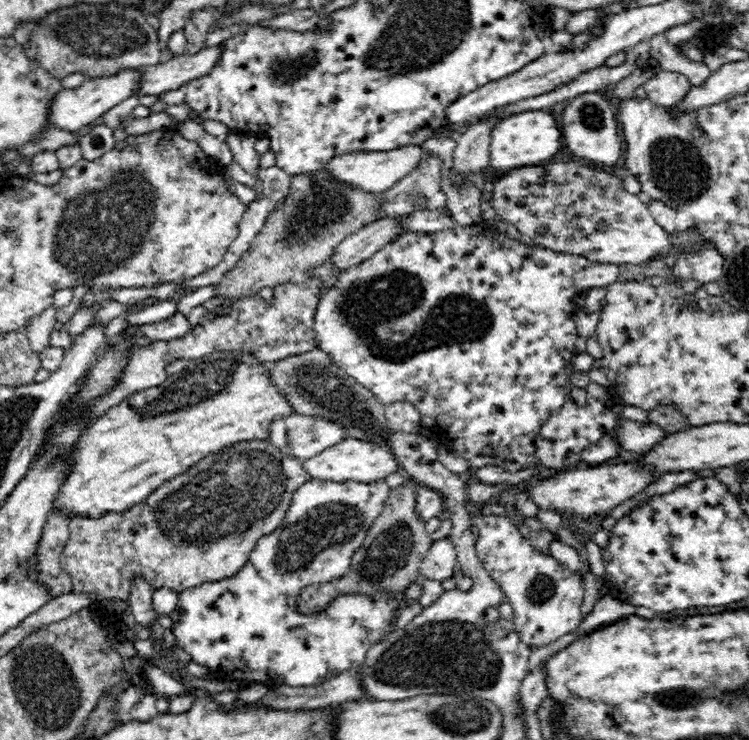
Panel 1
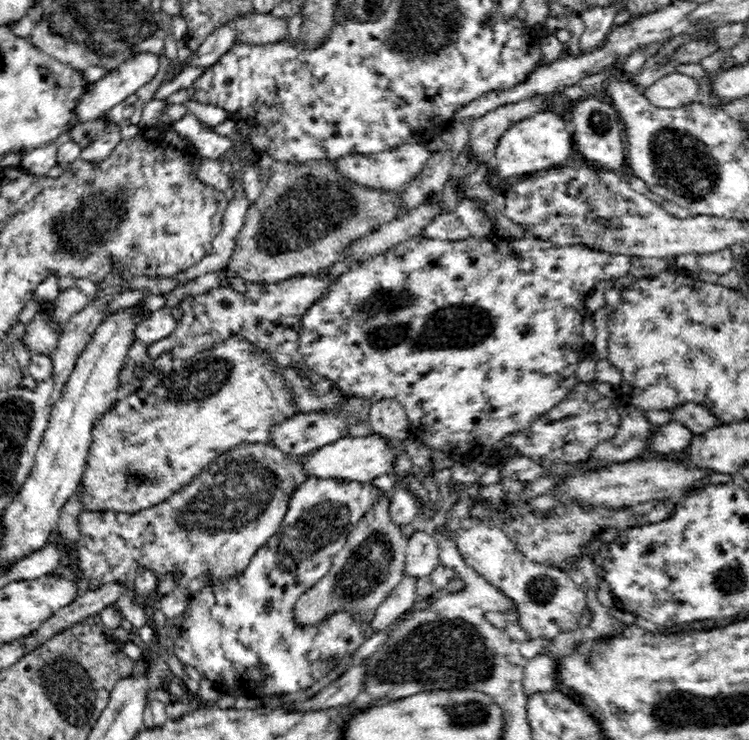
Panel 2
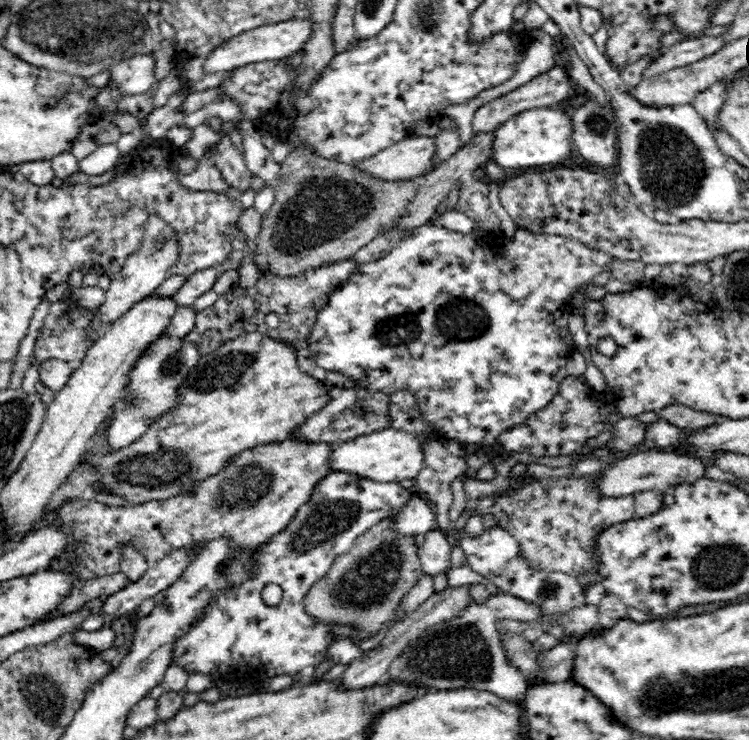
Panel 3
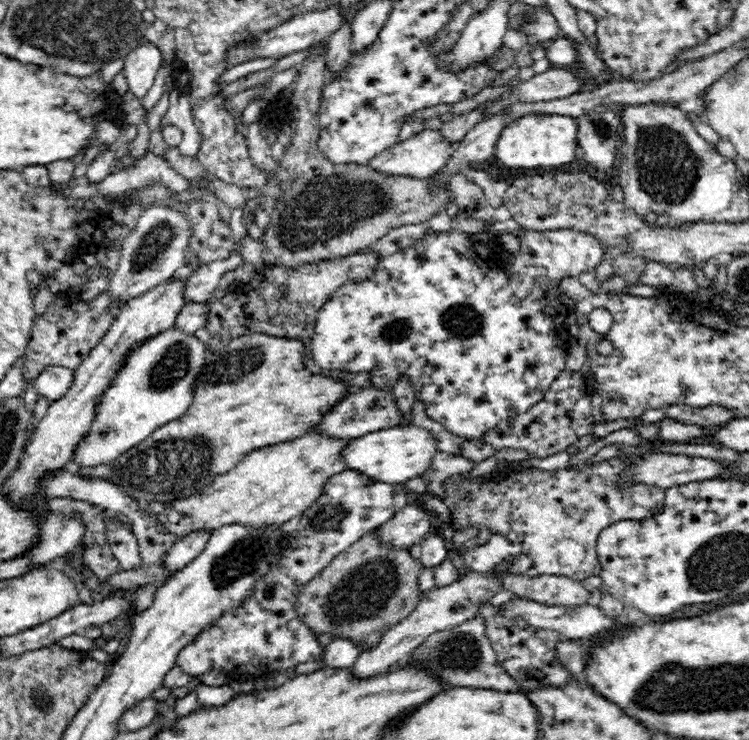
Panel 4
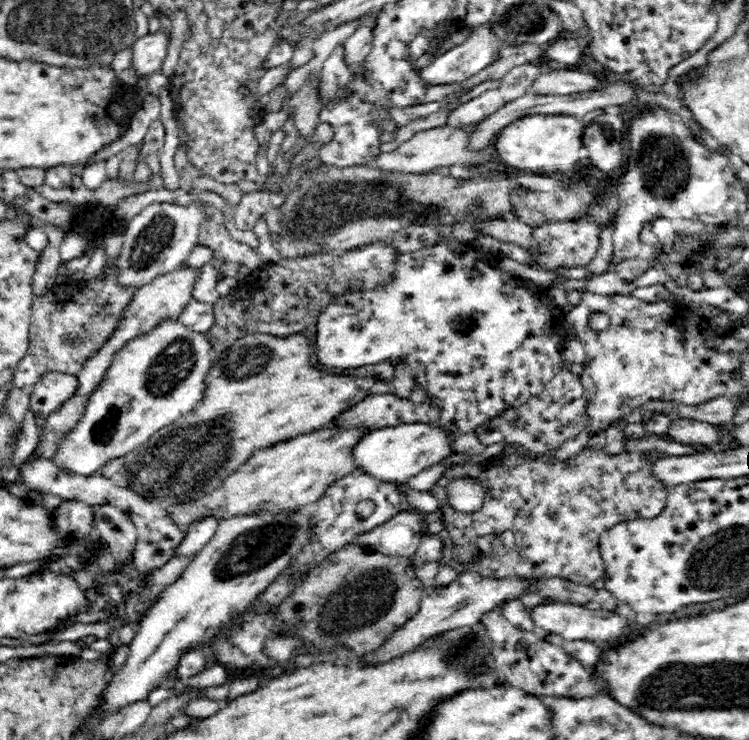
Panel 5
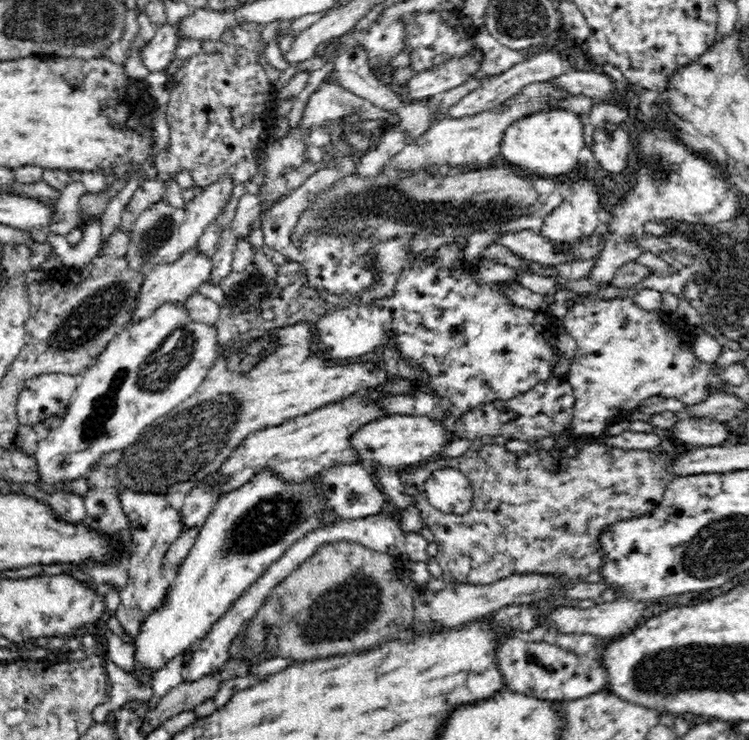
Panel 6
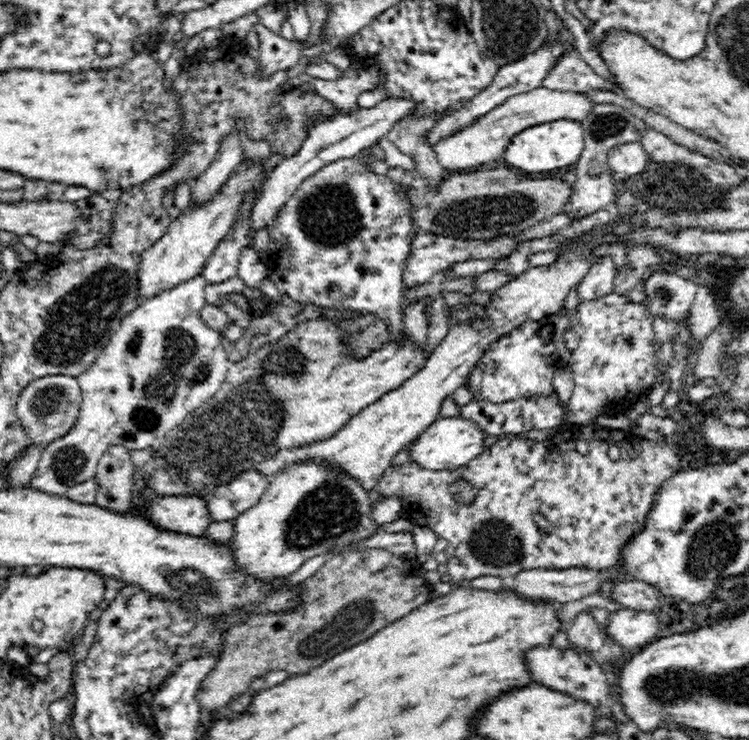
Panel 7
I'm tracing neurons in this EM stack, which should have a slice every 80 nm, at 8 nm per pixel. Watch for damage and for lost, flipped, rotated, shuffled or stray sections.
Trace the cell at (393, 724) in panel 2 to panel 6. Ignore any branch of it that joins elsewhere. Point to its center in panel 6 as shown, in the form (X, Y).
(507, 731)

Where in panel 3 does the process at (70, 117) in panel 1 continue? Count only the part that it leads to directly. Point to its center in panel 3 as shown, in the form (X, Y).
(136, 75)

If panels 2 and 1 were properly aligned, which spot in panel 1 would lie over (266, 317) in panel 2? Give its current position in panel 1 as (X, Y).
(282, 314)

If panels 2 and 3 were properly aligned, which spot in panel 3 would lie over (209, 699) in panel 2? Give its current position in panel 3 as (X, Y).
(206, 690)

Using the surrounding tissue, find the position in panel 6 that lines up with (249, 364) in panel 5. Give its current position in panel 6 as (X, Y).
(245, 355)

